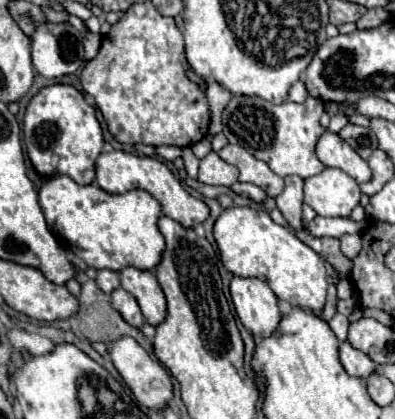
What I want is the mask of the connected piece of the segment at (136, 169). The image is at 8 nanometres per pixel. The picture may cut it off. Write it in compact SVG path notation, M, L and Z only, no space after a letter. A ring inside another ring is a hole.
M122 150L100 154L98 160L96 160L96 184L110 194L122 194L122 192L128 192L128 190L134 190L134 188L146 190L148 194L152 194L162 204L162 212L168 218L184 224L186 228L202 224L210 214L204 200L188 194L182 188L180 180L176 180L176 176L170 172L170 168L166 164L162 164L158 158L136 156L136 154L122 152Z

